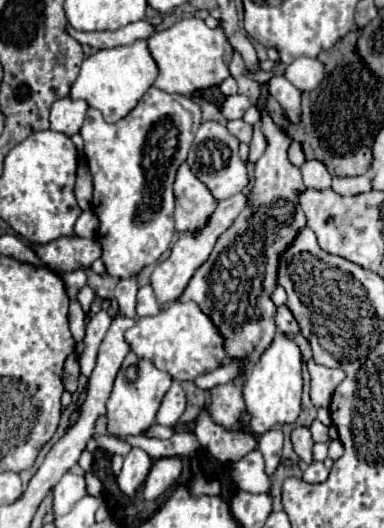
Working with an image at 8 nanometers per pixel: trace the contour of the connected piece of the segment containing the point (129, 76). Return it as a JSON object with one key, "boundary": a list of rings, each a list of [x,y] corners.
{"boundary":[[[138,39],[132,45],[100,49],[98,53],[84,59],[80,67],[80,75],[72,83],[68,97],[86,101],[90,107],[98,109],[108,123],[116,123],[136,107],[138,99],[152,87],[156,77],[158,77],[158,67],[148,49],[148,41]]]}

